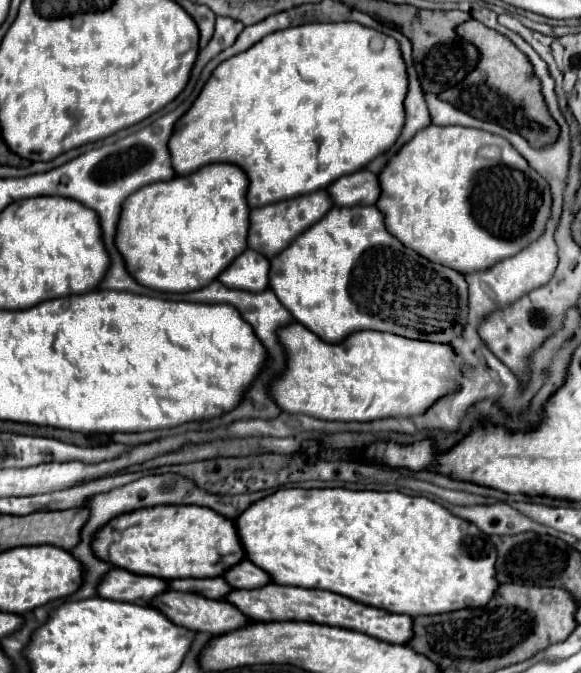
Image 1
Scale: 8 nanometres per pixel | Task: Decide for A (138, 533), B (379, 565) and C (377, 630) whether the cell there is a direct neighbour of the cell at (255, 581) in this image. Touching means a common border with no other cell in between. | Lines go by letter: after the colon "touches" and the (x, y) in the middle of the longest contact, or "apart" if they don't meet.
A: touches (232, 566)
B: touches (261, 568)
C: touches (252, 588)

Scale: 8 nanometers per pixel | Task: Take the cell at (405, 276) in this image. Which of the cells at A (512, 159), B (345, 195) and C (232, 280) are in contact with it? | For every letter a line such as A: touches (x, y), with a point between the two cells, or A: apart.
A: touches (413, 249)
B: touches (353, 205)
C: touches (268, 272)

